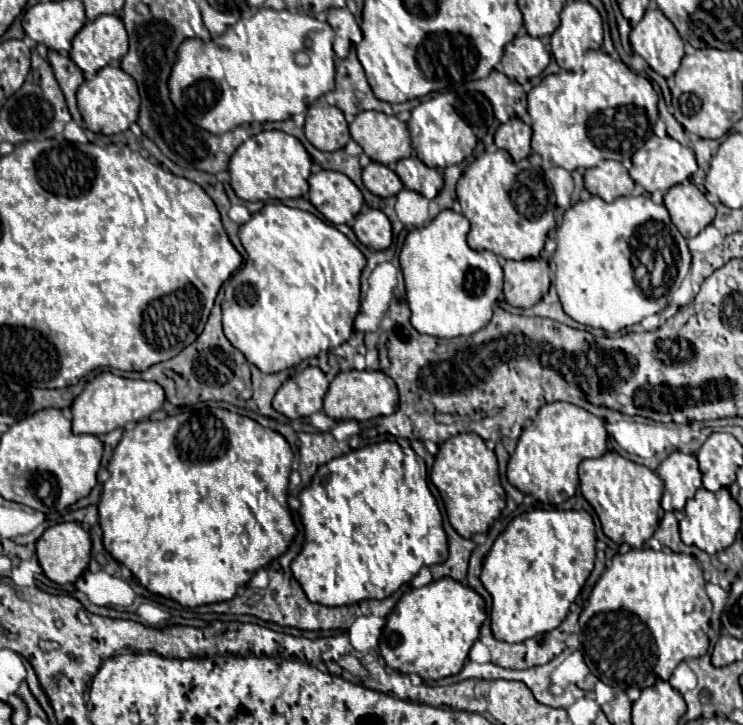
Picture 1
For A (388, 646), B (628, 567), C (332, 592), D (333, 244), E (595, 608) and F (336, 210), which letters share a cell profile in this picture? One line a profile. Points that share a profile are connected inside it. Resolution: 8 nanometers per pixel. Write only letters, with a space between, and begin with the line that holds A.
A
B E
C
D
F

